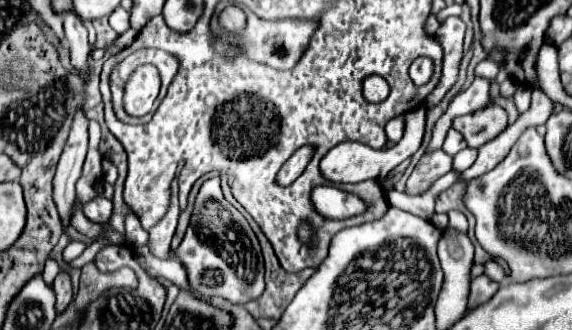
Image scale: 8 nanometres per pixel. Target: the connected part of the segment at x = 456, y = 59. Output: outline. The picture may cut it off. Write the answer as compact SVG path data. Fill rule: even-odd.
M458 16L446 18L446 22L440 24L436 32L436 40L442 44L444 50L444 66L442 66L442 80L438 82L438 88L426 98L426 106L436 106L444 94L450 90L450 86L456 82L458 66L462 60L462 40L464 40L464 22Z

